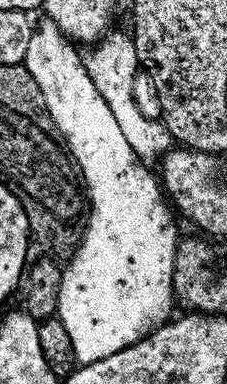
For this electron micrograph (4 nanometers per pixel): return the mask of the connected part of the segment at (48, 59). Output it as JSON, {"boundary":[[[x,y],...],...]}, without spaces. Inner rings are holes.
{"boundary":[[[44,17],[42,21],[43,23],[40,26],[38,23],[31,31],[31,35],[29,36],[29,52],[25,52],[25,60],[22,65],[27,67],[27,71],[31,73],[33,80],[37,80],[37,88],[41,88],[49,116],[61,132],[61,136],[64,142],[66,142],[70,154],[78,157],[80,168],[87,173],[87,179],[90,183],[90,195],[92,196],[92,208],[95,210],[95,217],[92,219],[91,234],[86,235],[87,242],[83,242],[83,250],[72,254],[69,261],[63,266],[63,279],[61,280],[61,288],[59,289],[58,309],[63,311],[59,319],[65,324],[69,340],[73,340],[73,352],[75,353],[76,363],[86,364],[88,362],[96,362],[97,360],[105,360],[105,356],[113,356],[113,352],[121,352],[126,346],[132,346],[134,342],[138,342],[144,334],[148,333],[149,327],[152,324],[162,323],[170,315],[167,313],[171,310],[171,302],[173,306],[173,287],[171,281],[173,280],[173,272],[175,271],[175,249],[178,248],[181,241],[181,233],[179,234],[178,228],[175,227],[176,215],[173,213],[172,207],[169,205],[168,199],[161,189],[160,179],[156,175],[154,178],[147,171],[148,163],[136,156],[133,148],[129,148],[129,140],[125,140],[125,135],[121,133],[121,127],[118,126],[117,120],[109,108],[109,104],[105,104],[101,92],[97,92],[97,84],[87,72],[84,55],[82,53],[79,55],[74,50],[76,47],[72,45],[66,35],[59,31],[57,24],[53,24],[51,18]]]}

